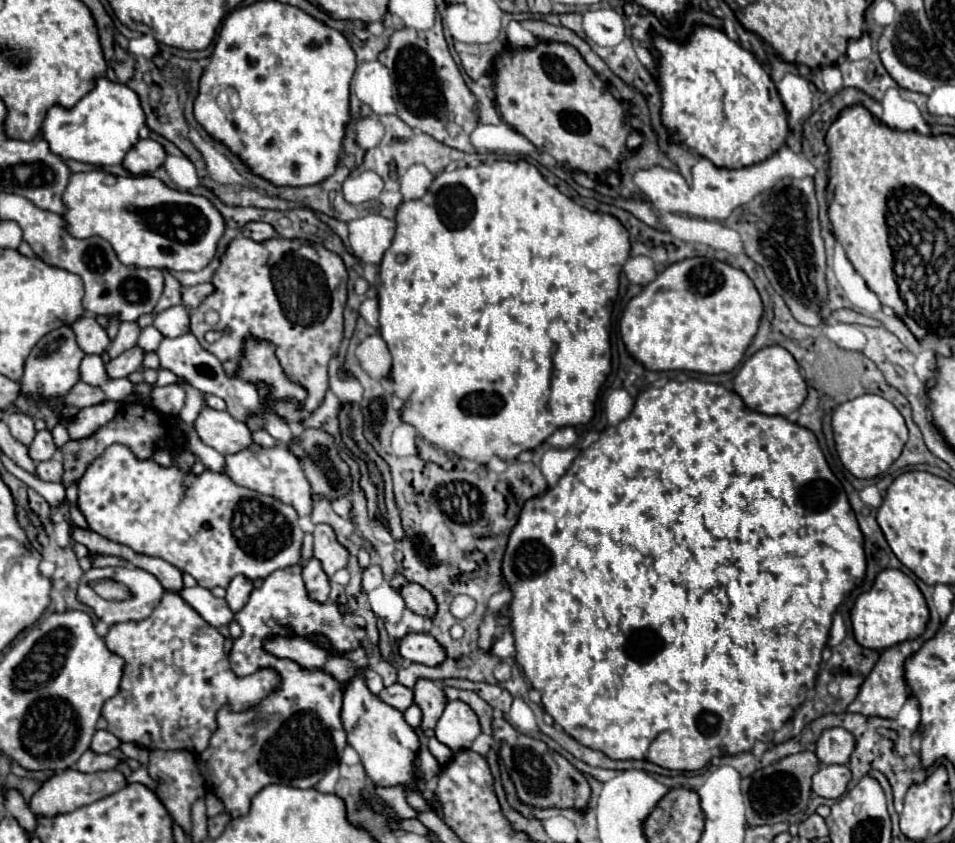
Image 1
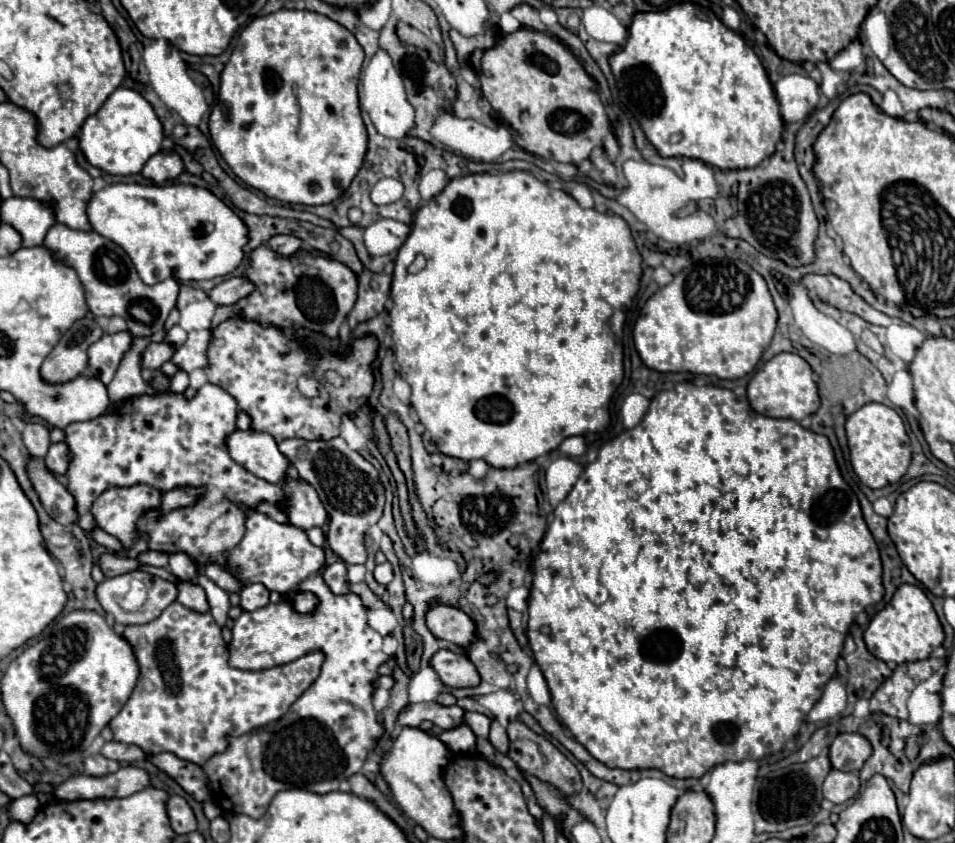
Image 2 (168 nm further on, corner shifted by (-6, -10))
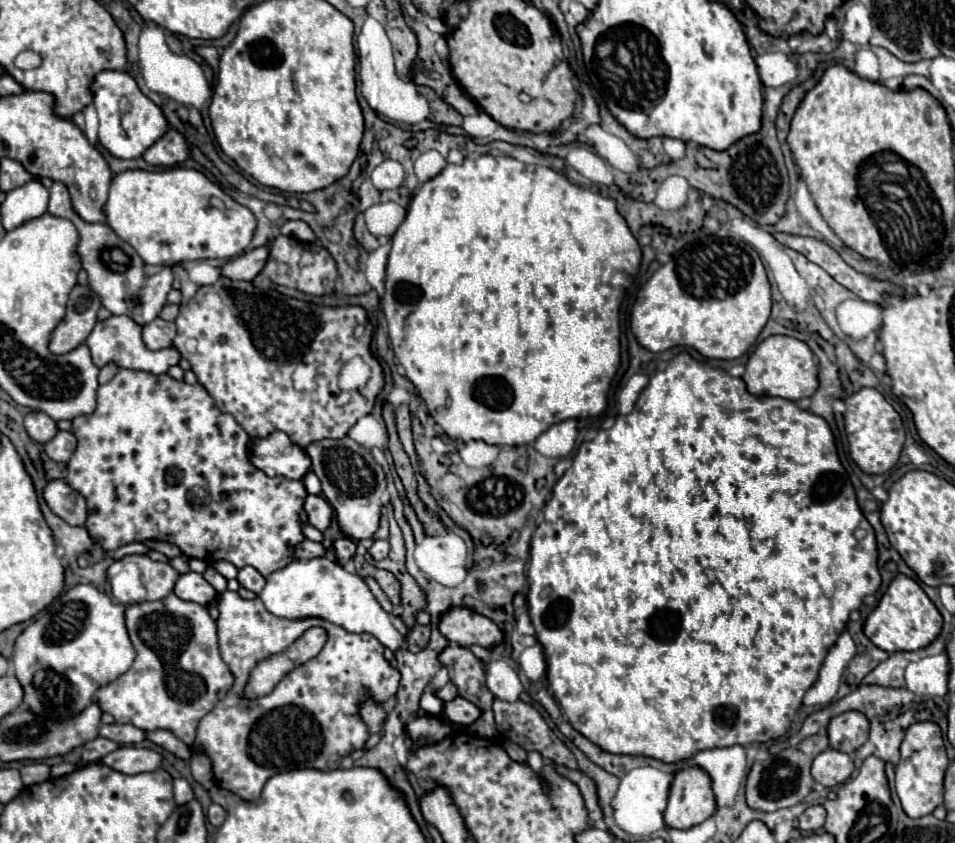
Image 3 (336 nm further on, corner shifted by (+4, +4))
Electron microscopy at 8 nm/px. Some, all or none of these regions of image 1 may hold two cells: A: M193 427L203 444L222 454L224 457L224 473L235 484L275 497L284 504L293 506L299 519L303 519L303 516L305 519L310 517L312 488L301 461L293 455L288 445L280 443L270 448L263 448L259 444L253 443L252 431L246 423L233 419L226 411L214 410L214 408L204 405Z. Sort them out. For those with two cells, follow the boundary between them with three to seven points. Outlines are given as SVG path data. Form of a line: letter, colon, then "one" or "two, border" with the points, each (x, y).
A: two, border (252, 443), (243, 449), (223, 456)

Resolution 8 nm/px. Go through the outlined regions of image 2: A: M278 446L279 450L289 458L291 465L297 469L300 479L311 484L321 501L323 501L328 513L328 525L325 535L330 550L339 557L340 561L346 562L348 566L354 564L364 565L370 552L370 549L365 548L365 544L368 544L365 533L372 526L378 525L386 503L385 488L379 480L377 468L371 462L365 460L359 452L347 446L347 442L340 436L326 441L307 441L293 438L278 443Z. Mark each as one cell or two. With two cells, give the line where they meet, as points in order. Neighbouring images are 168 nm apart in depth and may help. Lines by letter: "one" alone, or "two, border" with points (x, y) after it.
A: one

